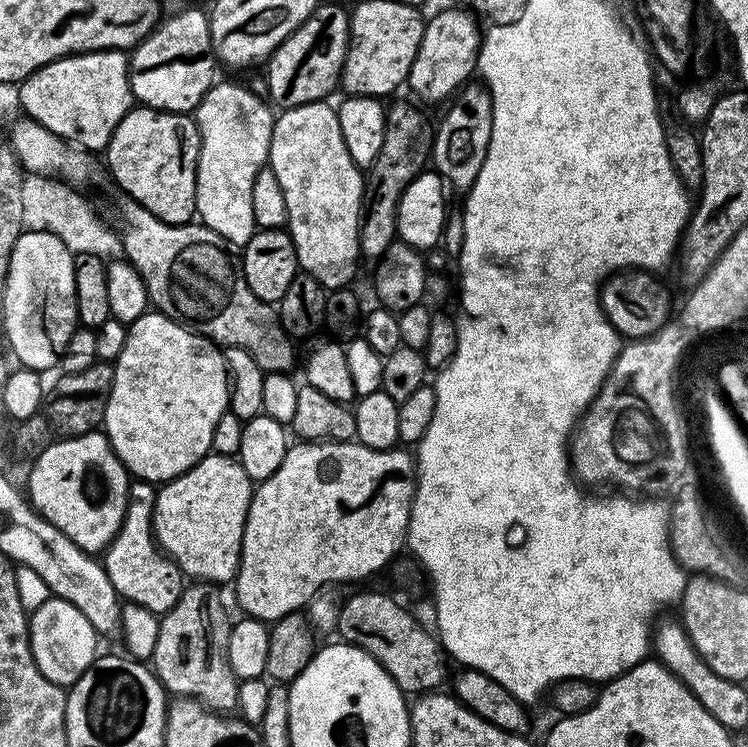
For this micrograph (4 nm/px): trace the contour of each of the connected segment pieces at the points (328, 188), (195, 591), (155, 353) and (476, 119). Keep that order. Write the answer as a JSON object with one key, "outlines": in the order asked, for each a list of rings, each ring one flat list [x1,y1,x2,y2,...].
{"outlines":[[[321,102,283,109,272,121,267,163,274,178,278,178,278,186,282,186,282,198,286,198,286,231,294,242,300,268,314,277,326,290,351,285,356,263,361,263,358,222,366,179,362,169,350,158,350,150,346,150,346,142,338,126,336,108,330,105,331,103]],[[192,582,185,587,173,608,159,617,158,642,154,646,150,667,159,678,165,693,172,695,173,692,173,697,196,700,214,713,232,714,236,712,238,702,238,681,234,670,230,670,228,657,233,621,228,611,223,608,219,594,220,588,215,584]],[[149,310,143,316,139,316,133,324,127,325,125,334,125,345,122,346,121,354,114,361,116,369,116,386,110,390,110,402,106,406,102,431,111,442,112,448,118,454,118,458,124,463,125,468,135,479,150,480,153,482,167,482,180,476,186,470,190,470,199,460,212,452,212,439,214,438,214,425,218,423,218,418,229,411,228,393,230,391,230,377,228,365,223,351,207,336,202,336,198,332,183,325,178,320,170,316,163,316,161,312]],[[469,82,460,89,448,106,444,121,435,125,430,160,435,171,439,172,451,187,453,184,460,194,464,194,474,186,482,170,482,162,486,162,492,133,492,96,483,83]]]}

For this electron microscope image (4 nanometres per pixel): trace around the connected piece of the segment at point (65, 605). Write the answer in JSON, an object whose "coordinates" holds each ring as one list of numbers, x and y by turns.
{"coordinates":[[49,598,42,602,42,606,31,609,28,617,28,641,34,654,34,662,38,670,50,682,61,686,71,686,82,678,87,668,96,662,98,649,96,649,98,633,94,626,78,610,78,606,70,606,70,602]]}

